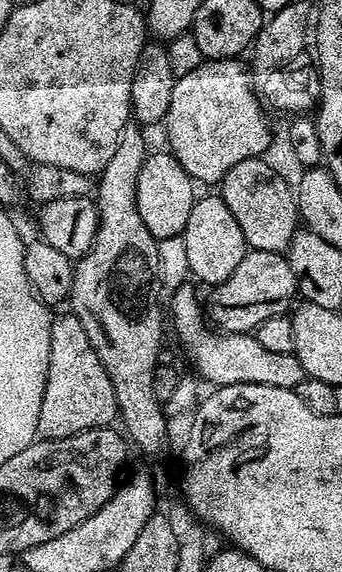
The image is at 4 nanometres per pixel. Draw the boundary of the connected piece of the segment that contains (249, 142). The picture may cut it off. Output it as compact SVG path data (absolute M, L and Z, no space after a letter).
M207 59L199 64L191 73L177 76L171 89L171 105L163 120L165 135L169 138L168 150L187 169L187 173L198 184L220 184L222 177L239 161L260 159L266 153L273 135L269 132L269 119L266 108L261 106L256 93L253 92L253 81L250 72L236 59Z

